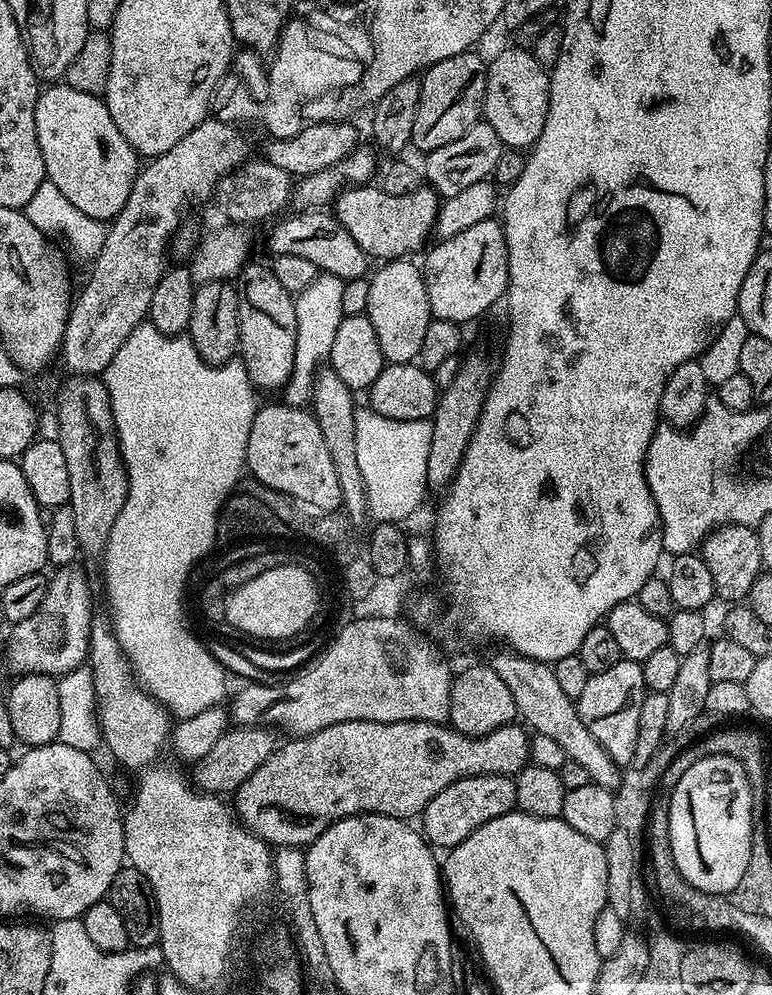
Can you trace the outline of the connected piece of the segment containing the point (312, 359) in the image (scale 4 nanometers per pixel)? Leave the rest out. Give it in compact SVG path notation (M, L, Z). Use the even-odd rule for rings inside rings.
M320 272L305 289L295 297L296 301L296 353L292 378L286 385L287 403L293 406L304 406L312 399L312 383L322 361L330 354L330 346L334 346L334 334L338 334L338 326L345 318L343 310L343 290L345 281L339 280L334 274Z

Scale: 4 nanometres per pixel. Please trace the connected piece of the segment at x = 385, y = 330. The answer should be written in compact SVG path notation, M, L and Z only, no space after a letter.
M408 258L390 260L379 265L376 273L373 271L369 279L369 302L366 315L374 326L374 334L378 334L378 346L382 346L385 361L390 364L410 364L419 357L422 341L426 335L426 326L433 320L430 302L426 294L426 282L419 263L411 264Z

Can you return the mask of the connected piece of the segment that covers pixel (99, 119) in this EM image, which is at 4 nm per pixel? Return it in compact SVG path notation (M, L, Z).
M63 82L53 83L45 87L36 99L34 126L38 134L38 146L42 150L47 183L58 186L62 195L74 202L74 206L78 206L82 214L101 222L113 221L130 197L138 171L138 154L132 149L130 142L122 138L122 130L114 126L114 118L110 118L110 110L103 99L74 90Z

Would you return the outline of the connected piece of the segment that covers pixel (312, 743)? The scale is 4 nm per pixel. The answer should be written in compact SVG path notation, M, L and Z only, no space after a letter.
M347 720L326 726L309 736L285 739L242 786L234 793L234 811L237 820L269 846L299 848L317 840L336 820L347 816L373 812L411 821L446 786L467 776L511 776L529 763L529 733L513 722L485 736L467 736L447 723L435 724L421 720L406 722L370 722Z

